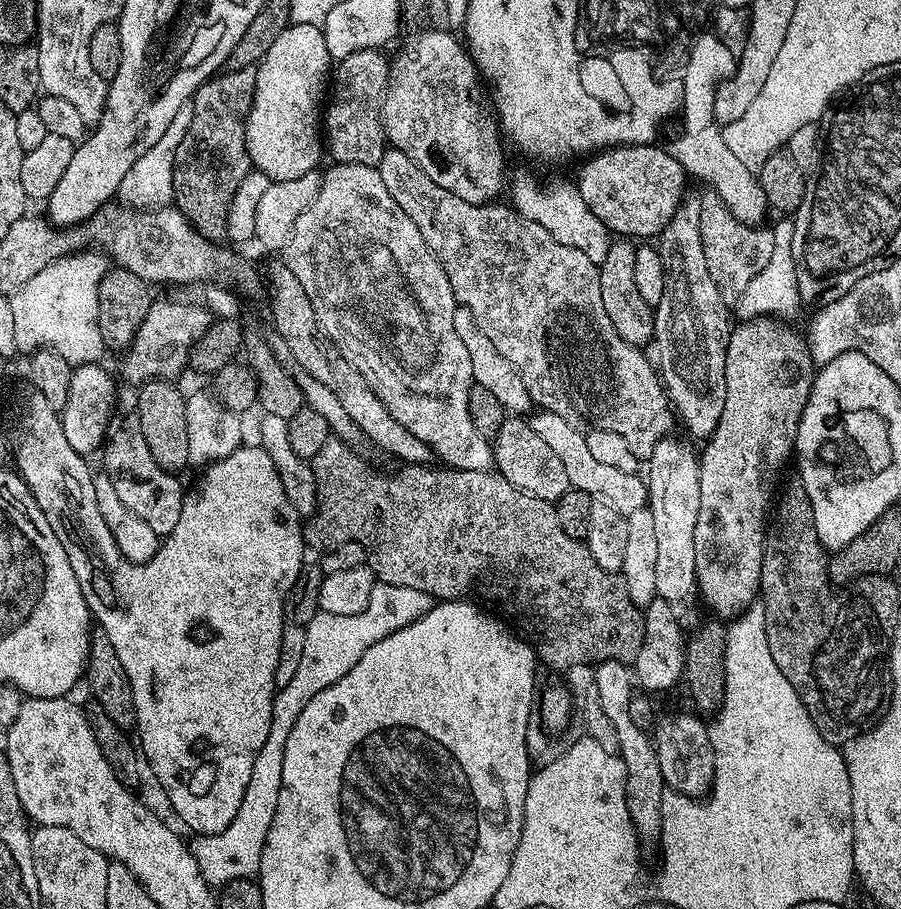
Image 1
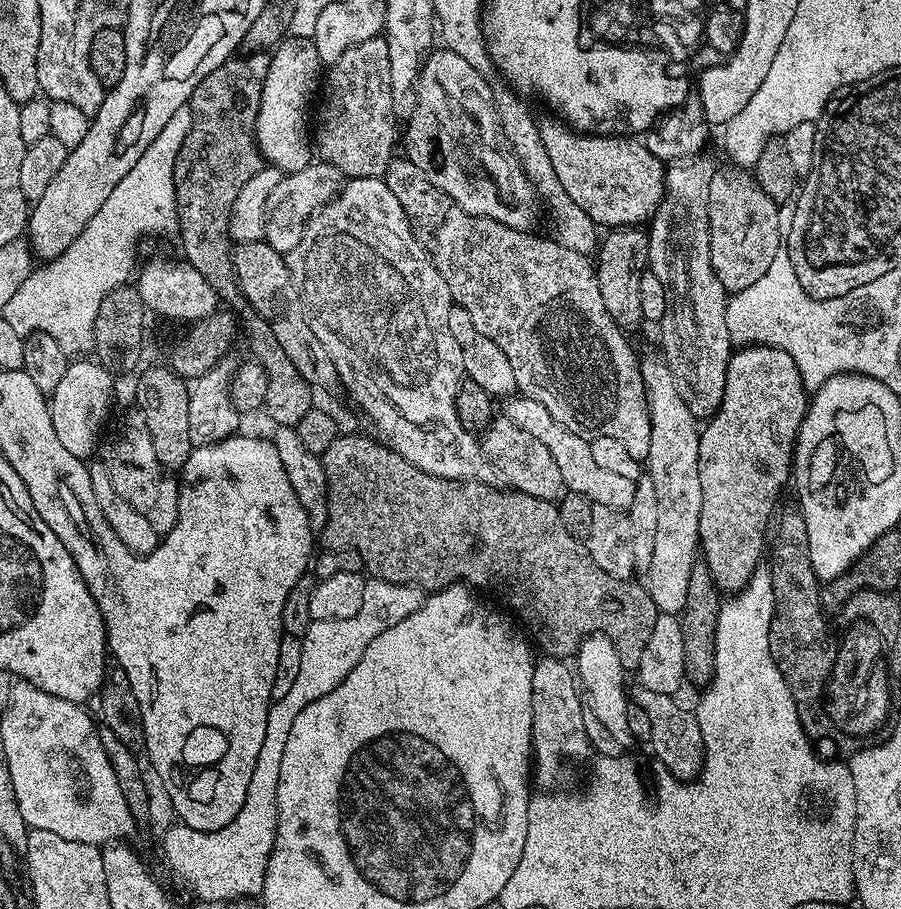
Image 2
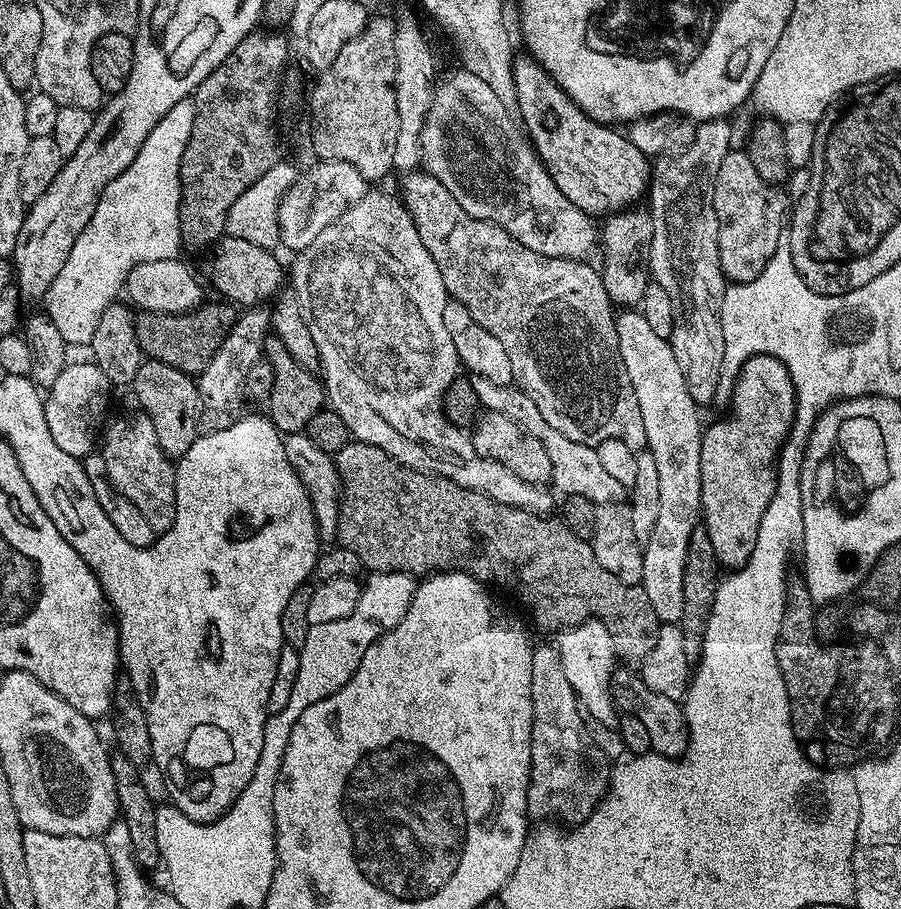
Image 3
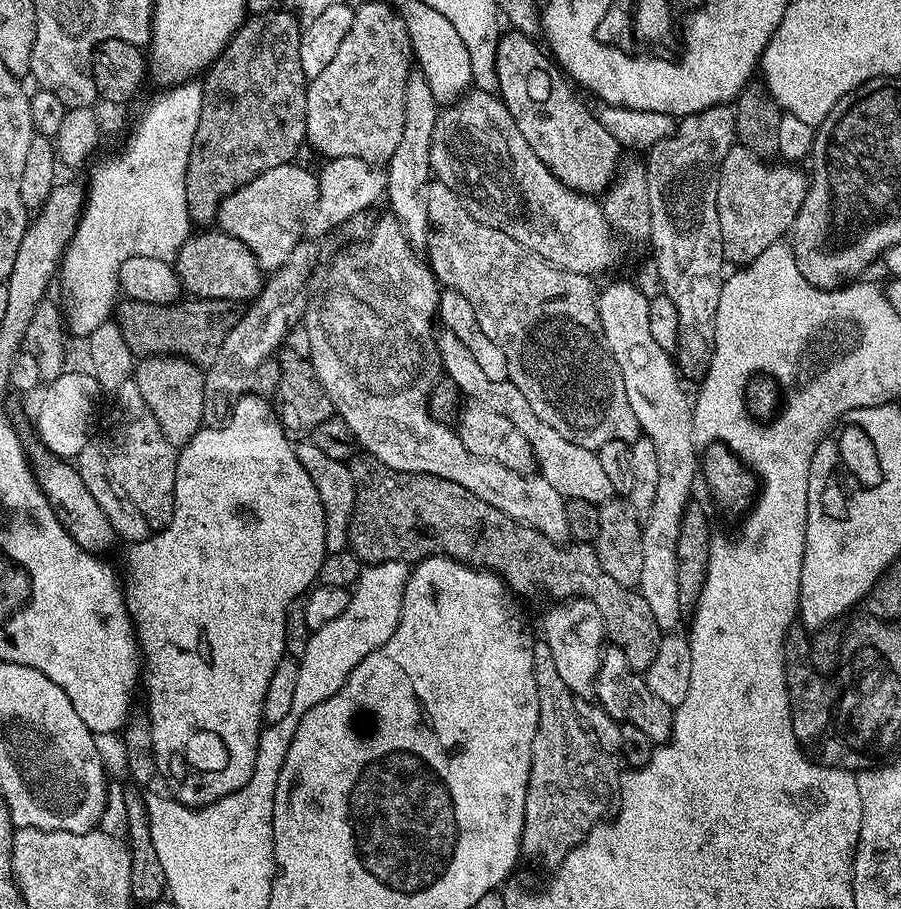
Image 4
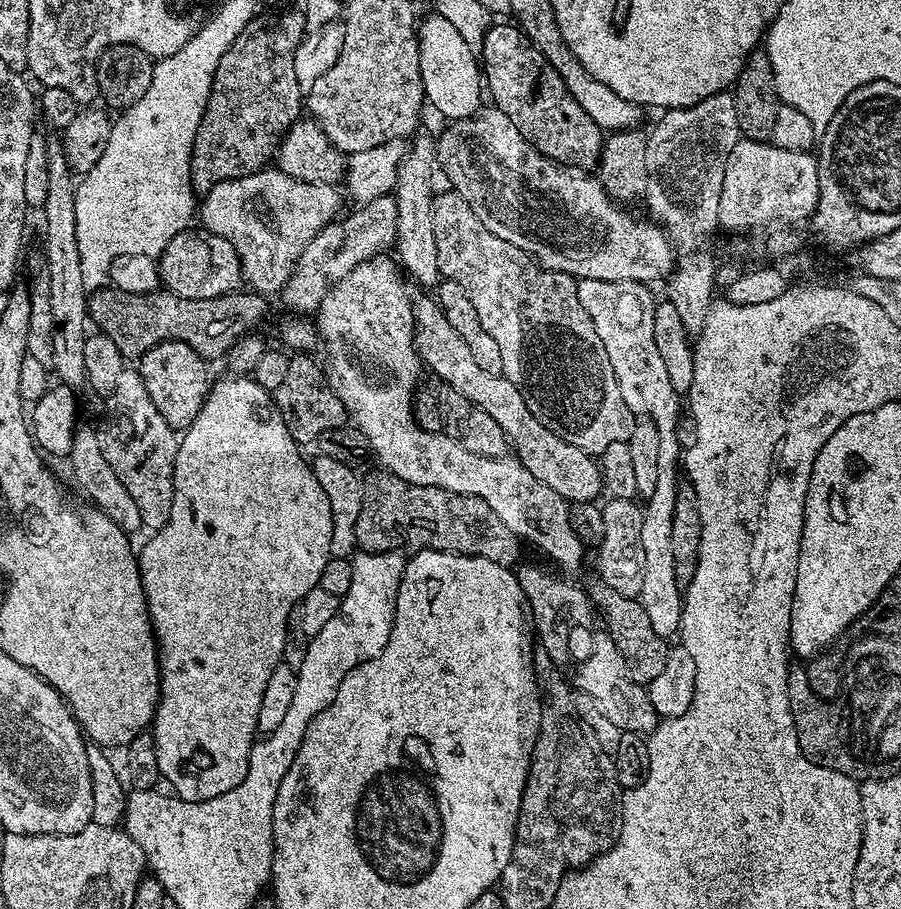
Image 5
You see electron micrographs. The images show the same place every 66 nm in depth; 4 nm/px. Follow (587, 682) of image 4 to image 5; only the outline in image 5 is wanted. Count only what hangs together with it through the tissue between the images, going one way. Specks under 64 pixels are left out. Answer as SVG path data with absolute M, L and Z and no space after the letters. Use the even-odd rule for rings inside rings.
M524 564L515 569L518 582L526 594L528 604L532 607L532 626L539 647L550 654L558 666L564 666L568 660L568 624L584 624L588 615L594 612L594 605L589 593L555 576L555 571L547 572L536 564Z

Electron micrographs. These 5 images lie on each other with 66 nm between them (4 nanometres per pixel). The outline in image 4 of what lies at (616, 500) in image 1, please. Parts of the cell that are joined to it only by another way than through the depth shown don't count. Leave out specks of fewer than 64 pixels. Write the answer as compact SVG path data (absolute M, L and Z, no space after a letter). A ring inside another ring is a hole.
M447 330L441 333L436 340L436 351L440 358L443 375L449 376L469 401L502 414L502 418L510 418L510 422L514 422L514 426L518 426L518 430L526 434L526 442L530 442L536 455L535 467L539 475L544 476L546 482L550 482L550 486L558 490L558 494L570 500L585 500L597 506L613 499L614 493L610 486L610 478L602 470L602 462L598 462L593 449L578 446L562 438L558 430L550 430L550 426L546 426L546 422L539 420L534 410L530 410L530 402L526 402L518 386L514 386L509 379L486 378L486 373L478 367L478 362L474 362L474 358L470 358L470 350L462 346L460 339Z

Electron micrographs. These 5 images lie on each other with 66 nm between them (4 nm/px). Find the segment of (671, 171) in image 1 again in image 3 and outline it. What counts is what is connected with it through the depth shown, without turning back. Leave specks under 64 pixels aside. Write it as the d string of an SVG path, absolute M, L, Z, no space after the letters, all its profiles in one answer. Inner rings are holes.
M521 56L521 60L519 57L512 65L518 120L544 169L554 178L554 186L558 186L578 210L593 218L623 212L633 202L643 201L640 199L643 196L645 199L649 191L652 174L649 157L644 156L623 131L591 120L552 81L547 70L531 56Z

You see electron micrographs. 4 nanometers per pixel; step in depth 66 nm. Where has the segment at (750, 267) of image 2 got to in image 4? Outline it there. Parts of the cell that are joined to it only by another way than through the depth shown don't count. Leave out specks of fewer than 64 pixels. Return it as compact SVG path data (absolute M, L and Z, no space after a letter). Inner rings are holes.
M734 146L726 154L720 167L720 181L718 182L718 218L722 230L725 261L736 263L736 266L751 264L766 246L779 244L791 233L792 224L798 218L798 210L808 193L809 177L805 169L792 162L769 162L760 160L750 150Z

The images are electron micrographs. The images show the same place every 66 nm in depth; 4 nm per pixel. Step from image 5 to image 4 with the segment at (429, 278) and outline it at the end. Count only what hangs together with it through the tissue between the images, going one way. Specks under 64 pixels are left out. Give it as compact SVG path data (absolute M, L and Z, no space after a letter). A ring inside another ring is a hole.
M421 74L409 75L406 82L406 122L402 126L402 138L398 142L398 147L394 149L394 154L386 162L388 173L388 187L386 189L386 204L390 207L391 215L402 226L406 238L417 250L427 249L428 246L428 207L424 201L426 189L432 176L430 166L430 146L434 138L434 122L438 115L438 105L426 78Z

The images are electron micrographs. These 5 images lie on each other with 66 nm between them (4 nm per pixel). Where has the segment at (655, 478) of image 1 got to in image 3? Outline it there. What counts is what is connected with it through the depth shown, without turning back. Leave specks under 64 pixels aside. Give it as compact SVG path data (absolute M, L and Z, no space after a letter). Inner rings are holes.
M624 310L615 317L616 337L618 338L618 350L620 361L624 364L626 374L632 379L634 398L638 400L638 410L642 414L642 422L646 426L646 448L654 454L654 463L658 466L658 522L654 522L654 530L650 538L643 541L644 557L642 558L642 578L640 584L644 589L646 598L650 598L650 606L654 606L654 614L660 619L661 624L679 624L682 618L682 570L686 568L686 546L690 544L690 534L698 526L702 513L700 510L700 491L702 490L702 470L700 469L700 437L702 435L702 423L700 424L701 409L690 398L690 390L686 390L686 378L682 378L682 369L678 367L678 358L674 358L674 350L669 338L658 338L658 333L642 318L638 310Z

